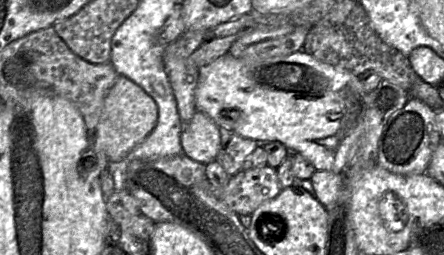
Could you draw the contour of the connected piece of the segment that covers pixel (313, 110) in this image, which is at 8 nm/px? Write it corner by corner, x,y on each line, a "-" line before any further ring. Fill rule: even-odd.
304,51
295,52
287,56
272,57
263,60
244,59
241,55
232,55
227,53
199,70
197,85
195,88
195,104
197,111
205,113
219,127
225,127
242,137
257,141
279,141
291,152
299,152
303,155
318,171
342,172
349,154
349,131
355,125
357,117
360,113
364,94
366,93
364,93
357,75
319,61

